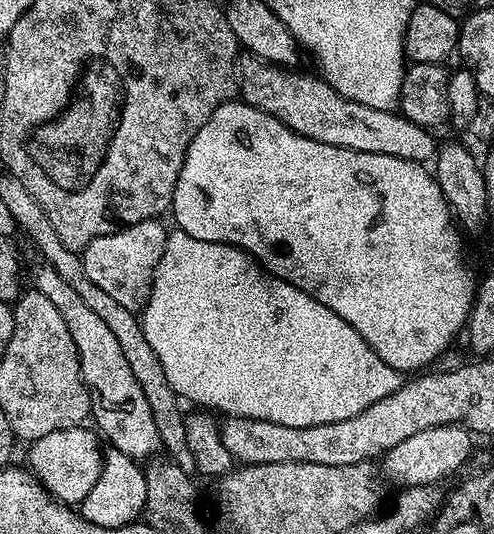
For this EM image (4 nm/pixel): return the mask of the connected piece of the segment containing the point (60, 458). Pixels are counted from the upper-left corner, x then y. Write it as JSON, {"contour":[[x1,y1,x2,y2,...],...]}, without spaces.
{"contour":[[88,425,72,426,59,432,47,432,47,436,39,436,28,443,29,463,28,469,34,478,49,491,52,497,56,498,62,504,79,504,91,492,95,486,95,480,99,478,101,471,101,459,103,457,103,442,96,429]]}

